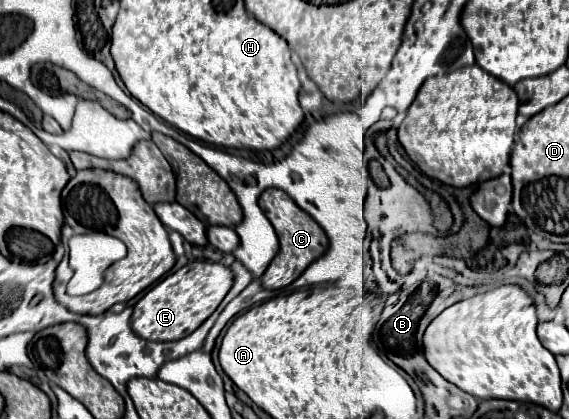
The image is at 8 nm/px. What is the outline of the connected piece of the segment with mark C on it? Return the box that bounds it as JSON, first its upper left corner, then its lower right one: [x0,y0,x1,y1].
[258,188,328,290]

